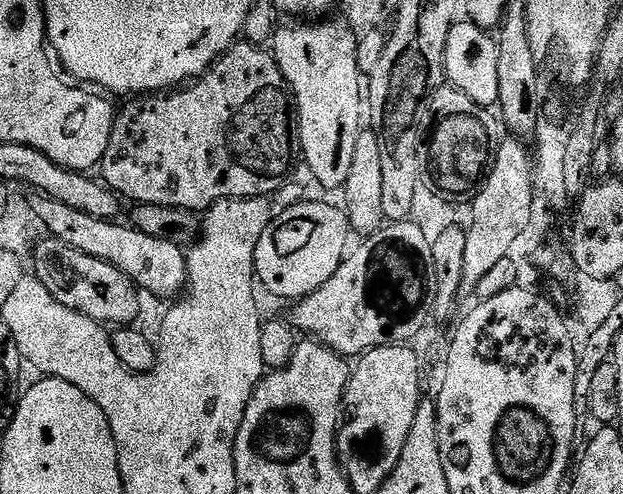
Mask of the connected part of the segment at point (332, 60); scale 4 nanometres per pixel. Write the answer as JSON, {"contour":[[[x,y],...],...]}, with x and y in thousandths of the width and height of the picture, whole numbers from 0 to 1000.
{"contour":[[[523,36],[515,45],[454,47],[438,71],[437,111],[446,140],[453,144],[453,156],[459,160],[475,213],[475,283],[482,294],[483,322],[501,340],[506,374],[518,372],[523,381],[549,385],[565,346],[571,279],[584,259],[584,154],[575,144],[575,89],[567,61],[554,38],[530,38],[536,36]]]}

